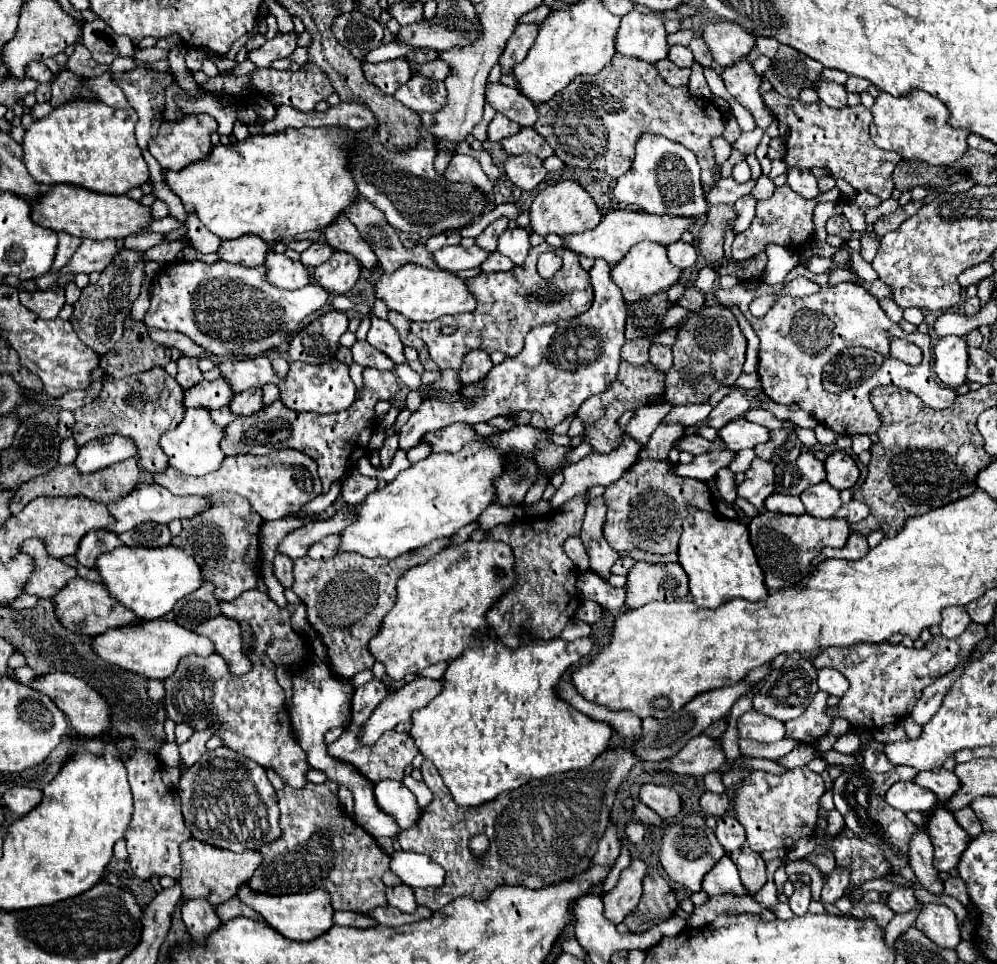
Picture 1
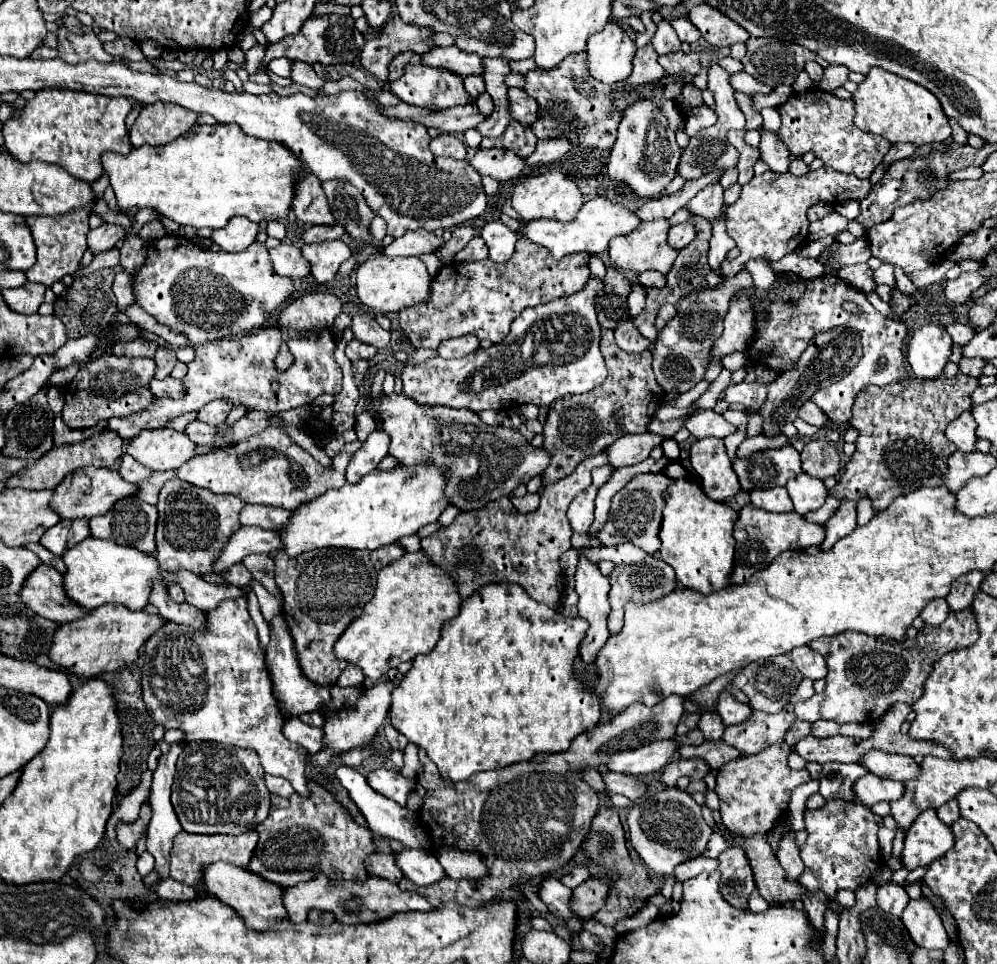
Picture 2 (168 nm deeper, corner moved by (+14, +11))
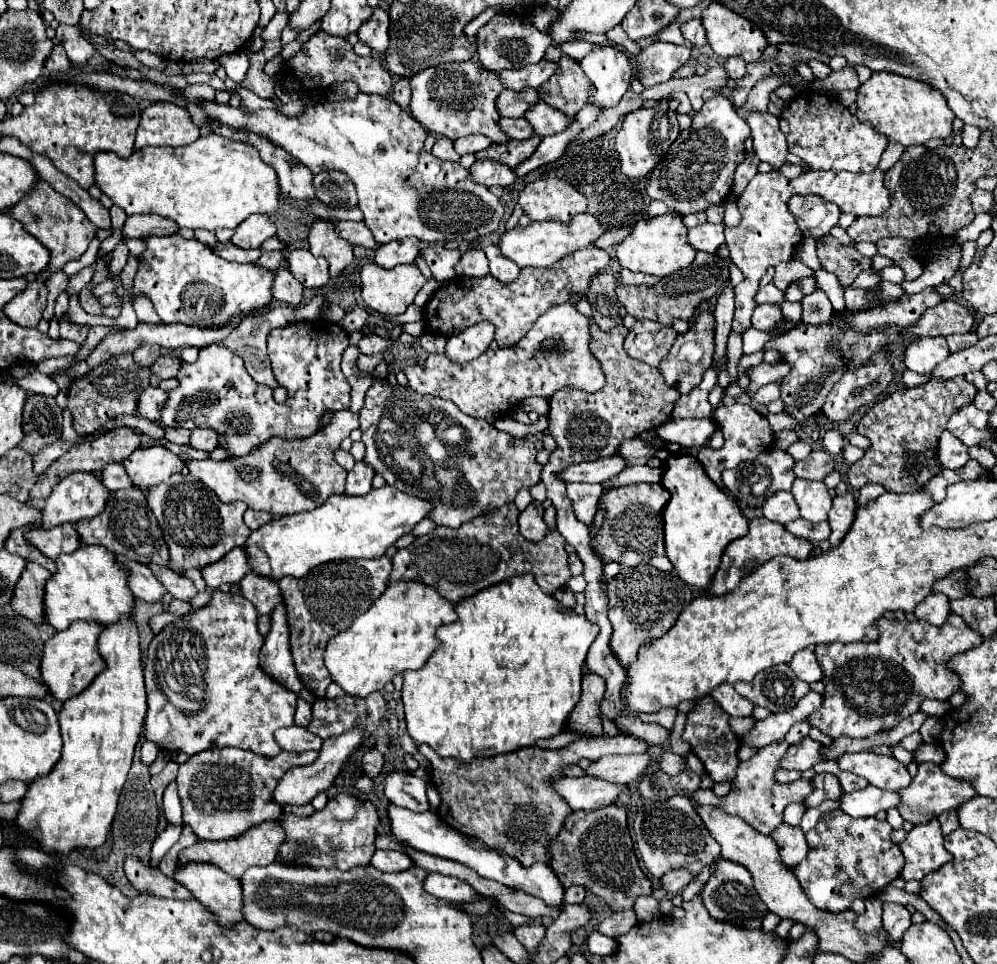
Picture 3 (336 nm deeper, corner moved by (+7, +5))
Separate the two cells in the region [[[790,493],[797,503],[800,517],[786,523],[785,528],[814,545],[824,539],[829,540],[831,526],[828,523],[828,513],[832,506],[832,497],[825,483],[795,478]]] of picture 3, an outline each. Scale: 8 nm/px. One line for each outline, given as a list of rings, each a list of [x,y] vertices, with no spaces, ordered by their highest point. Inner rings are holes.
[[[795,478],[790,493],[797,503],[802,519],[813,523],[828,521],[832,497],[825,483]]]
[[[801,516],[797,518],[796,521],[786,523],[785,528],[787,528],[790,533],[793,533],[793,535],[807,539],[814,545],[819,544],[824,539],[829,540],[829,536],[831,534],[831,526],[828,521],[813,523],[811,521],[807,521],[807,519],[802,519]]]

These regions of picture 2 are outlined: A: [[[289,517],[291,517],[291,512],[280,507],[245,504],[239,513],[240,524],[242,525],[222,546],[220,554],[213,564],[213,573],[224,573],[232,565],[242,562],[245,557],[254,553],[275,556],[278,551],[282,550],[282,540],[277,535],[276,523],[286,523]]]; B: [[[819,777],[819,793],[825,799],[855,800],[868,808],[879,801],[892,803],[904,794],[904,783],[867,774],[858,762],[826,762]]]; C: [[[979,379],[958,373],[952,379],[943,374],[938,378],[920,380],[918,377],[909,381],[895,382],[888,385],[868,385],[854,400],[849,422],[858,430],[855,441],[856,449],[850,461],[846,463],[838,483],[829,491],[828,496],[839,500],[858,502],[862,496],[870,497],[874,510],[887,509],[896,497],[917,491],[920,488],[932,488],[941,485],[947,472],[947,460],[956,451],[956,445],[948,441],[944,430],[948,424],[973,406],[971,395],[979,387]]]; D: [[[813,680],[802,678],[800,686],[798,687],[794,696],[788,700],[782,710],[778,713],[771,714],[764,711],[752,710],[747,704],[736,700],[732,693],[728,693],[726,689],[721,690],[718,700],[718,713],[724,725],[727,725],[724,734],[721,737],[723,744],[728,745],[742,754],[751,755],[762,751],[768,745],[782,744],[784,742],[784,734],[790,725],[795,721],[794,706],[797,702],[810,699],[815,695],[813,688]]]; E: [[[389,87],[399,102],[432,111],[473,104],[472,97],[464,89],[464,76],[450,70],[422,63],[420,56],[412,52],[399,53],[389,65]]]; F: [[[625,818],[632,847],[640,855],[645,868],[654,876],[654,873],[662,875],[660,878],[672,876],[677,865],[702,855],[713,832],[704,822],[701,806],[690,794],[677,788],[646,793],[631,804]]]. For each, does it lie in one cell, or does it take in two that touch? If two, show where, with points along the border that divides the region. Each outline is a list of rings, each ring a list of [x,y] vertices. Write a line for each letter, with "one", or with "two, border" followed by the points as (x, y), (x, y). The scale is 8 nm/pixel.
A: two, border (242, 525), (260, 526), (275, 531)
B: two, border (866, 774), (860, 776), (852, 784), (855, 799)
C: one
D: two, border (753, 710), (746, 720), (727, 726)
E: two, border (413, 54), (405, 65), (403, 73), (397, 79), (389, 82)
F: one

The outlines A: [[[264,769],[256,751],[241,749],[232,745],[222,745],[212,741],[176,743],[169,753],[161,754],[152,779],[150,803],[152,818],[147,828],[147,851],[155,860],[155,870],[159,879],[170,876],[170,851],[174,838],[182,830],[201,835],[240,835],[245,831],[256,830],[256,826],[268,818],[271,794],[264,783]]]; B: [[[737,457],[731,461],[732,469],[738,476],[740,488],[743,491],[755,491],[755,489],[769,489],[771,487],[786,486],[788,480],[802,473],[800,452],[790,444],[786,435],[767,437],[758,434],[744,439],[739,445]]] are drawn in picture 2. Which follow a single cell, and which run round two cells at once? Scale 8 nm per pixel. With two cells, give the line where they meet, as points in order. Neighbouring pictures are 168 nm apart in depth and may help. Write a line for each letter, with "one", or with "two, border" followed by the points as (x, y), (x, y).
A: two, border (183, 743), (175, 760), (174, 778), (170, 787), (171, 805), (182, 829)
B: two, border (789, 444), (778, 447), (765, 447), (745, 457), (737, 456)

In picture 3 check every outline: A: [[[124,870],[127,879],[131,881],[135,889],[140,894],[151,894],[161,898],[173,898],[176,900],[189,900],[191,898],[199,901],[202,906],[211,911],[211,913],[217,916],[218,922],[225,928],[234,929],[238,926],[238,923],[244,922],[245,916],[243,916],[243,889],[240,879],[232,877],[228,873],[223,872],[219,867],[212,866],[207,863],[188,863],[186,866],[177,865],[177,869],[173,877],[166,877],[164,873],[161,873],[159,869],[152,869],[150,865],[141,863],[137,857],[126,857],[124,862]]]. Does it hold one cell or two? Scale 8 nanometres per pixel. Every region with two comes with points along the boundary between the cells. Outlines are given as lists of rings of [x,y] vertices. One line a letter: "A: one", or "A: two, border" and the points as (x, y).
A: two, border (172, 878), (180, 882), (193, 897)

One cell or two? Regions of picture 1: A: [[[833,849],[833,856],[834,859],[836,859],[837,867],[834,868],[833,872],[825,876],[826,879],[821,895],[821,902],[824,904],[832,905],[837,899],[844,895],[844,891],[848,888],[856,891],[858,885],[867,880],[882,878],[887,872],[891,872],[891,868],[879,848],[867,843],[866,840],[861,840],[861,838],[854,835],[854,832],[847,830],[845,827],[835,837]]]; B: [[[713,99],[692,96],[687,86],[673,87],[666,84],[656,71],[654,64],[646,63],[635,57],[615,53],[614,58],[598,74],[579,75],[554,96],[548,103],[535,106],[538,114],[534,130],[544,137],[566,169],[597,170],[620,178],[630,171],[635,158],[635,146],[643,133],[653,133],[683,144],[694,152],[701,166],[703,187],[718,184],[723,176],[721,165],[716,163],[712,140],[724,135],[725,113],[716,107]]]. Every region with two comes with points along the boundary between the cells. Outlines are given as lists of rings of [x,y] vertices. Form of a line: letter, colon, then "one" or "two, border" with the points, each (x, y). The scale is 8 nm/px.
A: two, border (837, 867), (844, 866), (849, 872), (849, 887)
B: one

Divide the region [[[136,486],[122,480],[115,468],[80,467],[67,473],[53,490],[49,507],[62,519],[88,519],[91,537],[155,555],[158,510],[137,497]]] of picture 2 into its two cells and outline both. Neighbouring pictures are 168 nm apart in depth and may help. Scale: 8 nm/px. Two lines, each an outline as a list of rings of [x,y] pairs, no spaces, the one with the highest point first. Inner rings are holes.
[[[80,467],[67,473],[60,484],[53,490],[51,504],[54,513],[62,519],[90,520],[92,517],[107,513],[116,501],[123,497],[137,496],[137,485],[128,483],[118,476],[115,468],[108,467]]]
[[[132,495],[116,501],[115,505],[112,505],[107,513],[92,517],[88,522],[88,526],[91,537],[114,541],[116,544],[136,549],[138,552],[155,555],[157,519],[158,510],[156,506],[149,505],[141,501],[139,497]]]

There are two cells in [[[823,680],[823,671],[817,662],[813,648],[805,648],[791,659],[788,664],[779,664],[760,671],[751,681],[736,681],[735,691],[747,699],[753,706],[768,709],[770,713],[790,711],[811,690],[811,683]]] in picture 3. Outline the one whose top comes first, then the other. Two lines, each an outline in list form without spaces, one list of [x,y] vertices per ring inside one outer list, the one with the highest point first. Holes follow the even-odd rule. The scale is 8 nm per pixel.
[[[813,648],[798,651],[788,664],[795,675],[808,684],[823,680],[823,671],[817,662],[817,656],[815,656]]]
[[[779,664],[760,671],[751,681],[736,681],[735,691],[747,699],[753,706],[757,705],[768,709],[770,713],[790,711],[811,690],[810,684],[799,679],[789,664]]]

